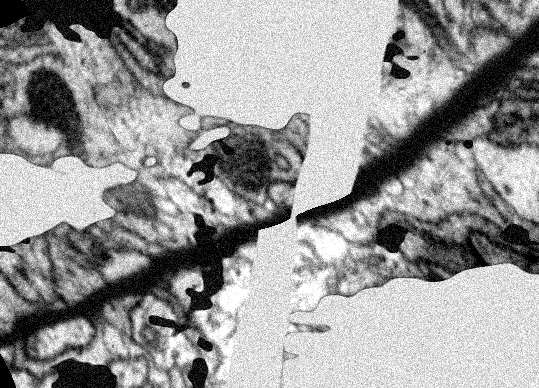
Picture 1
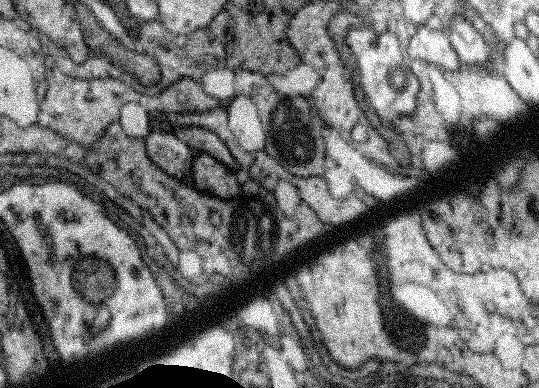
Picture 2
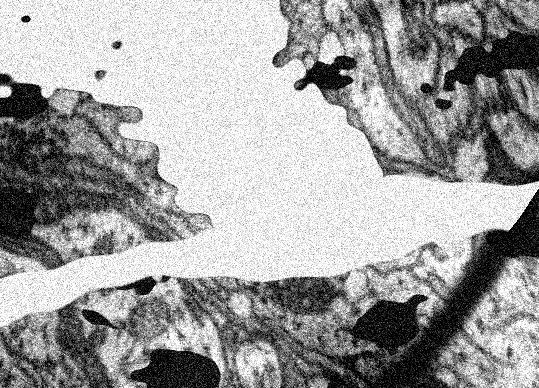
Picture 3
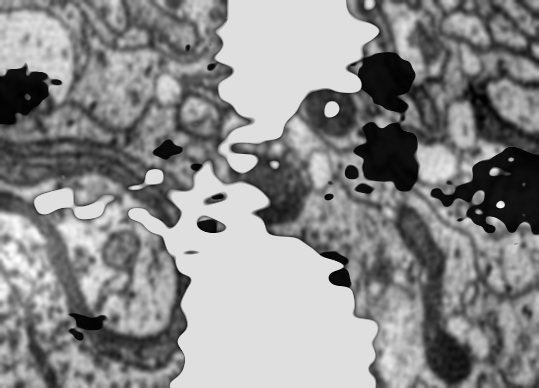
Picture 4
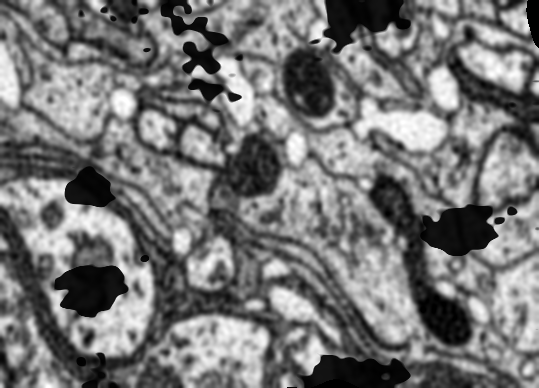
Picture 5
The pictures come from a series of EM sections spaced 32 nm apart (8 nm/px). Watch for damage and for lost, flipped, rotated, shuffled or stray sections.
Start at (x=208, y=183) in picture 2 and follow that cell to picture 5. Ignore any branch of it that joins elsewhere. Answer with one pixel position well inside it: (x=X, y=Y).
(x=196, y=144)

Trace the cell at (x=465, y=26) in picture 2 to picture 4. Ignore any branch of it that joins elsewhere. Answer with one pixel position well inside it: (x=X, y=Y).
(x=504, y=32)

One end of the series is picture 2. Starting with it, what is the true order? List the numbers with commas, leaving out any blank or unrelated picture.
2, 1, 4, 5, 3

